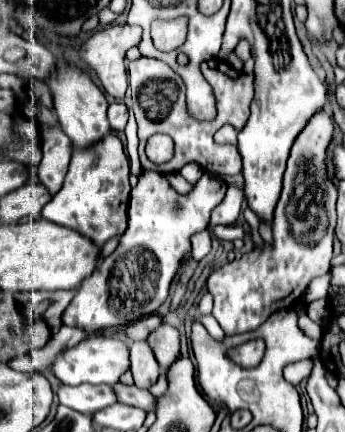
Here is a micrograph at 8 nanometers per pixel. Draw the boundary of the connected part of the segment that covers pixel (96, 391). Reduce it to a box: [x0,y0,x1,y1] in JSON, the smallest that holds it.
[58,384,118,416]

